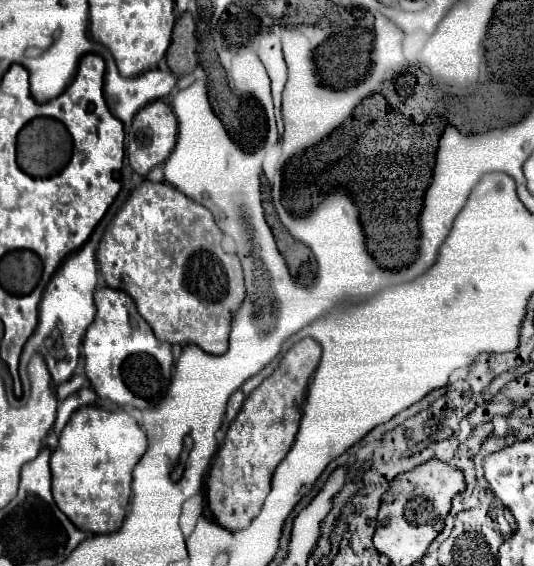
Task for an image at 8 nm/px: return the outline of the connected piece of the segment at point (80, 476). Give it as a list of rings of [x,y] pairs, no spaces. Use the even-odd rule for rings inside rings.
[[[77,409],[65,425],[57,449],[51,453],[53,499],[81,531],[113,533],[123,525],[131,499],[131,473],[143,457],[147,439],[143,429],[123,409]]]

